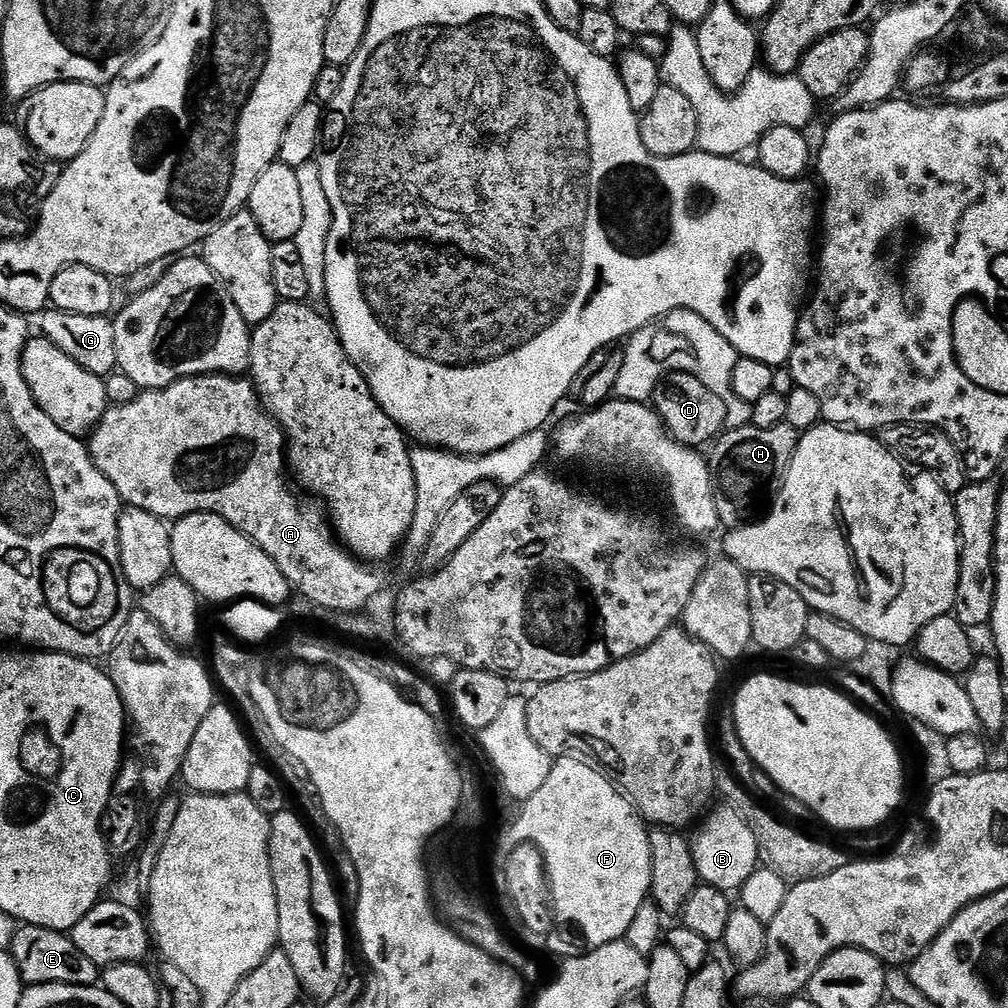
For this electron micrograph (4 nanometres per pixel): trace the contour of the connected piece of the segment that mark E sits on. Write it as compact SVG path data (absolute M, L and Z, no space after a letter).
M33 924L17 927L11 946L12 961L18 966L21 981L33 984L73 984L83 988L99 985L102 980L101 965L90 962L78 946L74 946L71 935L55 932L49 928L39 928Z

